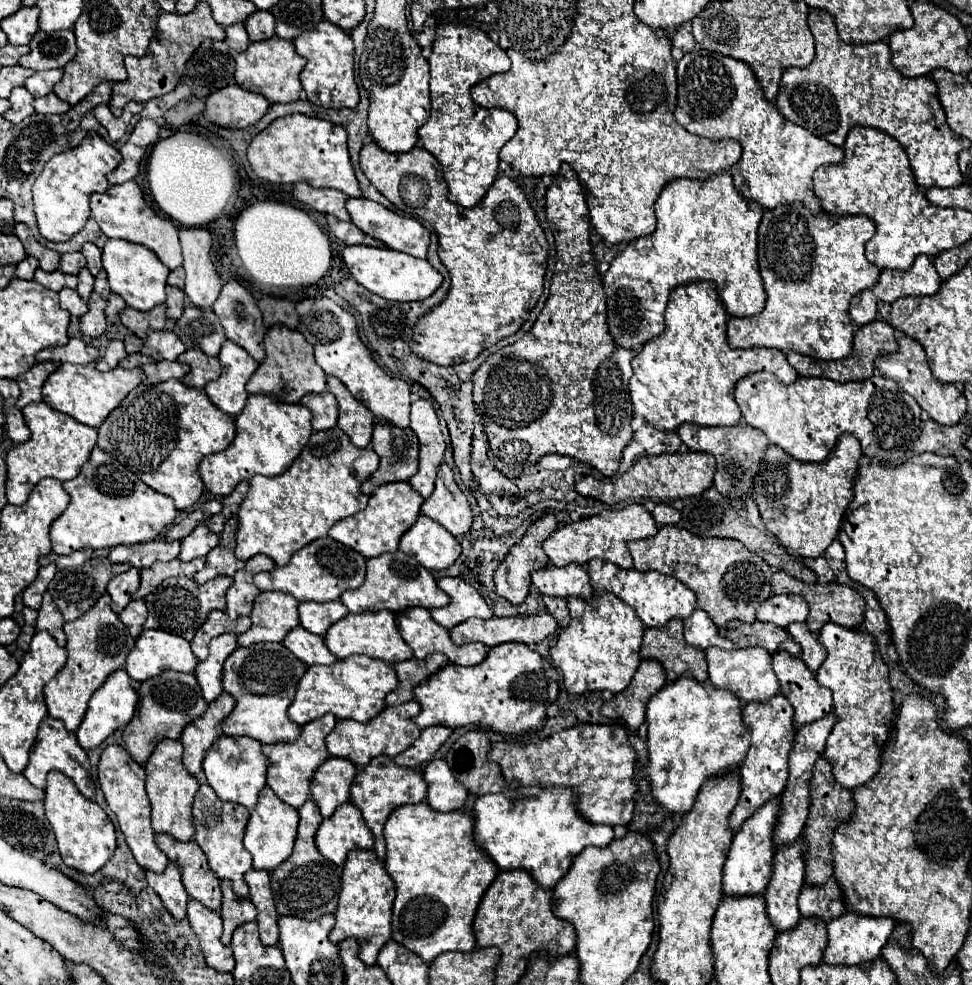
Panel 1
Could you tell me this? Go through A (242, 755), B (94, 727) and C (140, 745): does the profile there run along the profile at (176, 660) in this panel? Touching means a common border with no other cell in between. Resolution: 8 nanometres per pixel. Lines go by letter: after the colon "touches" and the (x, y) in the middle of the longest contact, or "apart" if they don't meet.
A: apart
B: touches (127, 673)
C: touches (166, 670)

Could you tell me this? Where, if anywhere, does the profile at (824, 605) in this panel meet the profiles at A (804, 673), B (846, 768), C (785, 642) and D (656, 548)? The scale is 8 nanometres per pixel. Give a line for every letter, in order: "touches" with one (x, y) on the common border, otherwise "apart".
A: apart
B: touches (839, 624)
C: apart
D: touches (770, 581)

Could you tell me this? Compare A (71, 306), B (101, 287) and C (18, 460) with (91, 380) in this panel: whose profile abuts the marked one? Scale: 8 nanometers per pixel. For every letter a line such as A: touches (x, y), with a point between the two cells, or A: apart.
A: apart
B: apart
C: touches (68, 415)

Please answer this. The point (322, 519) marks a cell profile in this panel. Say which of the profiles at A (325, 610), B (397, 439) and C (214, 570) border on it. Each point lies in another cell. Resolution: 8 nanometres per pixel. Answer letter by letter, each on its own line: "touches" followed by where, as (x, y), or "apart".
A: apart
B: touches (373, 473)
C: touches (236, 542)

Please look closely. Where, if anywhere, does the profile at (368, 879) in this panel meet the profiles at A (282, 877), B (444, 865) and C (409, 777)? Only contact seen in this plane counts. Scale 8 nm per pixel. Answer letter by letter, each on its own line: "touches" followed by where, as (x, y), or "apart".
A: touches (339, 891)
B: touches (394, 898)
C: touches (376, 855)

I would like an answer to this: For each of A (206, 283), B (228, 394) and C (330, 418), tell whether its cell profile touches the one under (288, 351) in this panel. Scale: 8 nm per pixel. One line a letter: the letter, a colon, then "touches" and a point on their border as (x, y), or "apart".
A: apart
B: touches (248, 380)
C: touches (310, 393)

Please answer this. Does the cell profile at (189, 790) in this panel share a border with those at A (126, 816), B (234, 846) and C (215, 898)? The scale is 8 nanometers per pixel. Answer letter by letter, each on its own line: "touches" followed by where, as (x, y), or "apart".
A: touches (148, 799)
B: touches (191, 810)
C: touches (174, 836)

